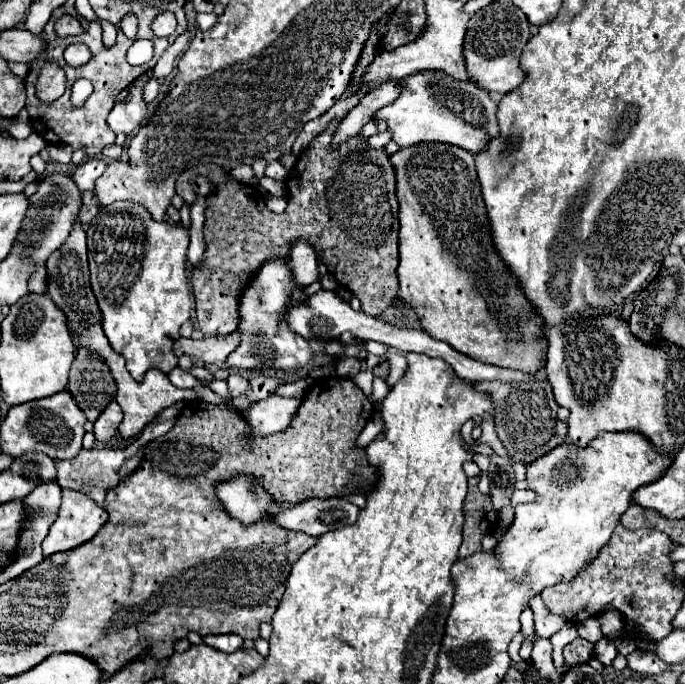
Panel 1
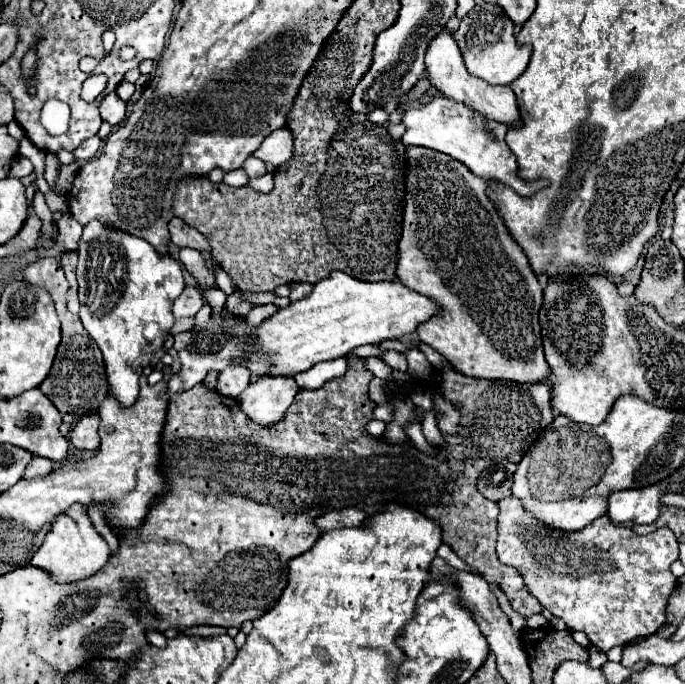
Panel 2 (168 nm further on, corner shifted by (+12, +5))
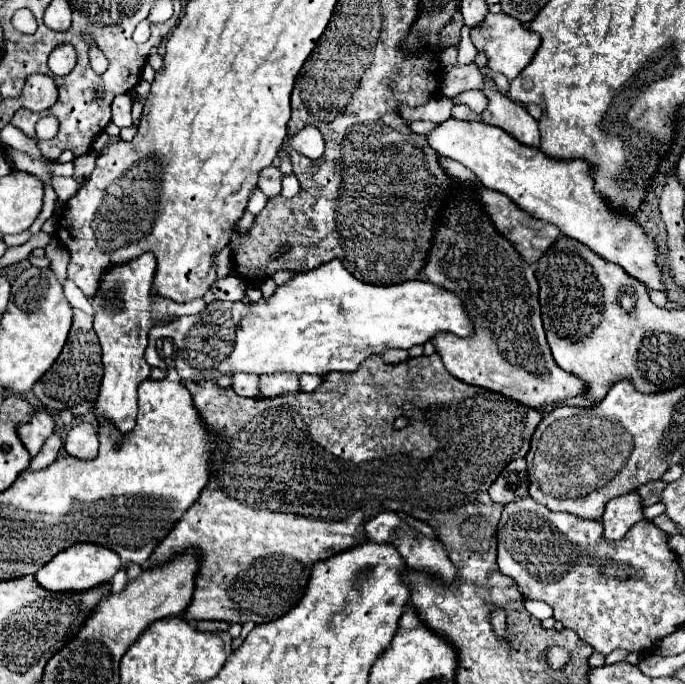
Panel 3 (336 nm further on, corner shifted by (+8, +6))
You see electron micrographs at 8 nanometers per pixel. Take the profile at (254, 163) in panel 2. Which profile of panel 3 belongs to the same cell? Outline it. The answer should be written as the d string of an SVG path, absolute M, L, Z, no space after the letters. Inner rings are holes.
M278 167L262 169L262 171L260 171L260 177L258 177L258 189L260 189L266 197L274 197L274 195L278 195L280 189L282 189L280 179L282 179L282 173L280 173Z

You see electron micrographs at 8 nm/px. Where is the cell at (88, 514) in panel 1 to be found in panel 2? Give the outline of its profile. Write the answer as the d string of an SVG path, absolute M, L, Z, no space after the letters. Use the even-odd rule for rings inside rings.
M72 506L66 514L54 520L50 534L46 536L40 550L36 550L30 564L48 572L54 582L78 582L94 576L100 568L106 566L108 560L110 548L106 540L96 532L90 516L84 512L82 506Z

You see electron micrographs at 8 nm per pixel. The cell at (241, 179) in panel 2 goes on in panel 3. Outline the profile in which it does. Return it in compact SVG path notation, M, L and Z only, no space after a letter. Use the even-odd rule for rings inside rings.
M252 189L250 199L248 199L248 203L246 203L246 209L248 209L252 215L258 215L258 213L264 209L266 199L268 199L268 197L264 197L258 189Z

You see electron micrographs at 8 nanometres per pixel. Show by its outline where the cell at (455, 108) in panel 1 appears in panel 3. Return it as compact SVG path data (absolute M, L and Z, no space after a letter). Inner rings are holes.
M454 117L438 123L426 135L426 141L438 155L462 163L476 173L484 187L508 195L532 217L554 223L562 235L584 243L606 261L620 265L648 289L664 289L662 271L656 265L658 245L654 239L644 235L636 221L626 215L618 215L604 203L604 199L594 191L594 181L588 175L588 165L584 161L550 159L540 149L516 141L500 127L480 121L468 123Z

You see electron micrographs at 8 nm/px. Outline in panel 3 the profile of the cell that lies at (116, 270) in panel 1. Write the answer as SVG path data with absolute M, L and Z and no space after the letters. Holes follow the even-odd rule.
M144 253L124 265L112 265L112 269L108 269L104 277L100 277L96 297L90 299L94 309L94 331L100 339L104 363L104 377L100 385L100 395L96 399L96 415L114 421L114 425L122 433L132 431L138 413L138 385L150 377L150 365L144 361L144 349L148 345L150 329L168 319L200 313L204 309L202 299L180 305L154 295L154 271L156 257L152 253Z

